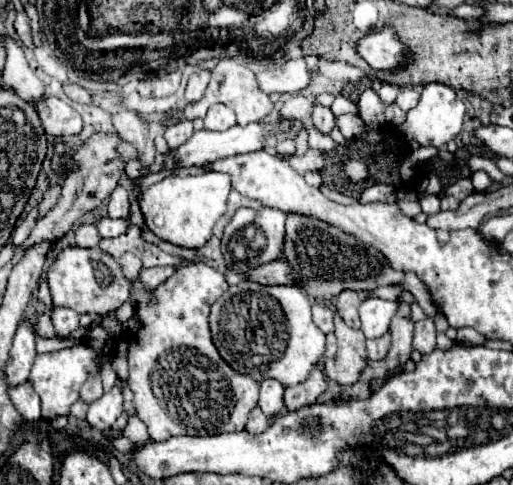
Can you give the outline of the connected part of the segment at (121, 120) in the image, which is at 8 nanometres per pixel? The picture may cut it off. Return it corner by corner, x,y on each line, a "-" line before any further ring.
137,112
115,114
113,116
113,126
125,142
129,142
137,148
137,160
143,164
143,170
141,170
141,176
135,178
135,184
141,184
143,176
147,174
147,168
153,164
155,154
157,154
155,146
153,146
153,140
149,138
149,130
147,130
147,126
143,124
143,120
139,118

